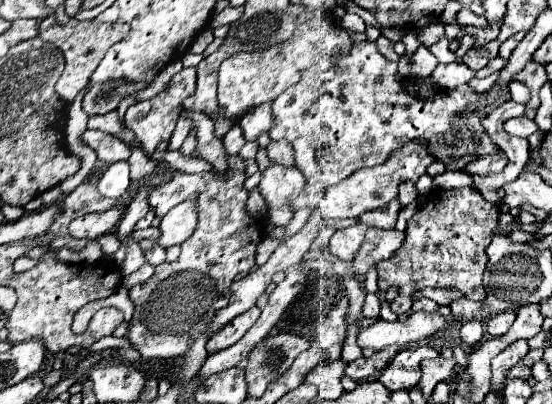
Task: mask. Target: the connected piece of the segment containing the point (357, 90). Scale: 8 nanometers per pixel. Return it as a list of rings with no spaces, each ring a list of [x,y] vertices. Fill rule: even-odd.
[[[369,40],[355,42],[353,46],[351,41],[349,48],[339,48],[333,54],[321,52],[313,63],[316,63],[314,68],[310,67],[301,76],[297,86],[287,88],[273,102],[277,124],[269,136],[271,140],[287,138],[295,150],[295,164],[307,180],[305,190],[293,198],[293,210],[317,206],[321,196],[325,196],[325,188],[339,184],[359,168],[385,162],[397,148],[415,138],[423,138],[429,152],[443,164],[447,164],[451,156],[467,152],[479,156],[499,152],[497,144],[485,134],[481,120],[493,108],[511,100],[511,96],[475,114],[459,114],[469,100],[481,98],[475,96],[467,84],[453,92],[443,90],[433,100],[421,100],[399,84],[397,64],[383,58],[377,44]]]

